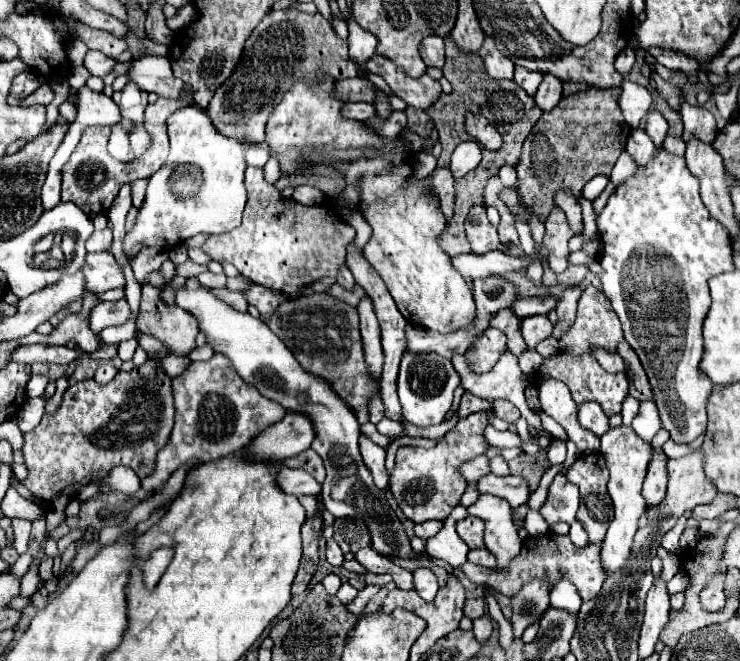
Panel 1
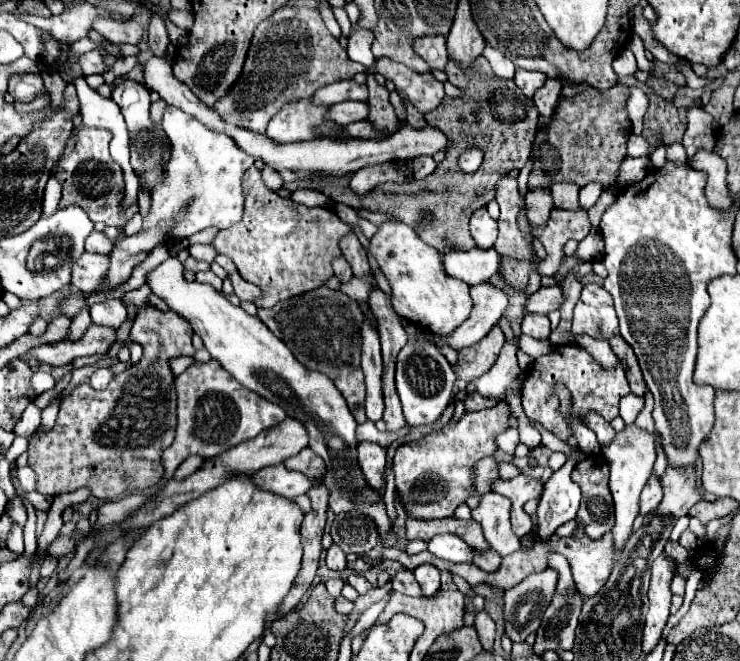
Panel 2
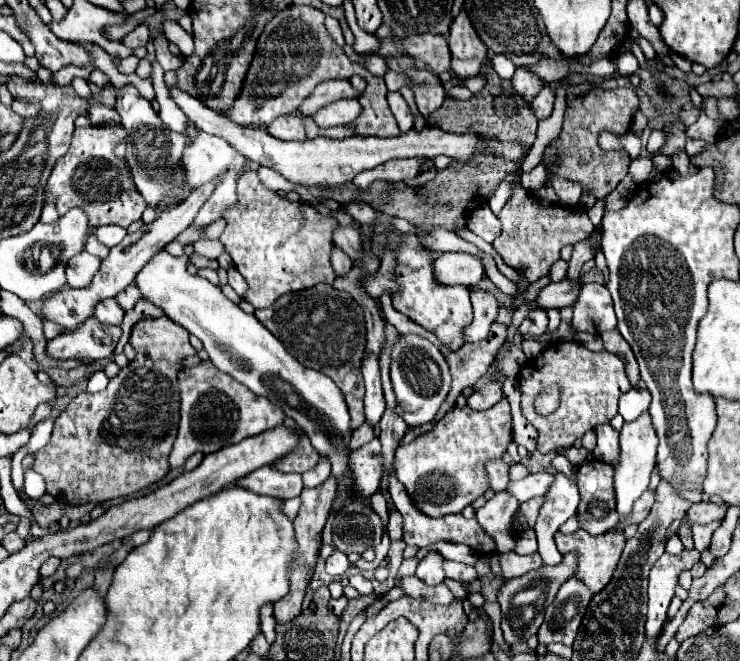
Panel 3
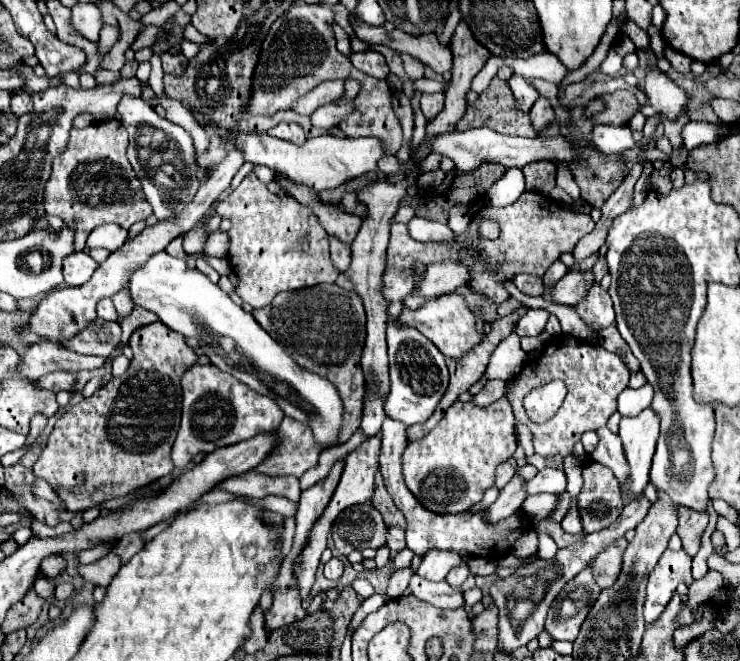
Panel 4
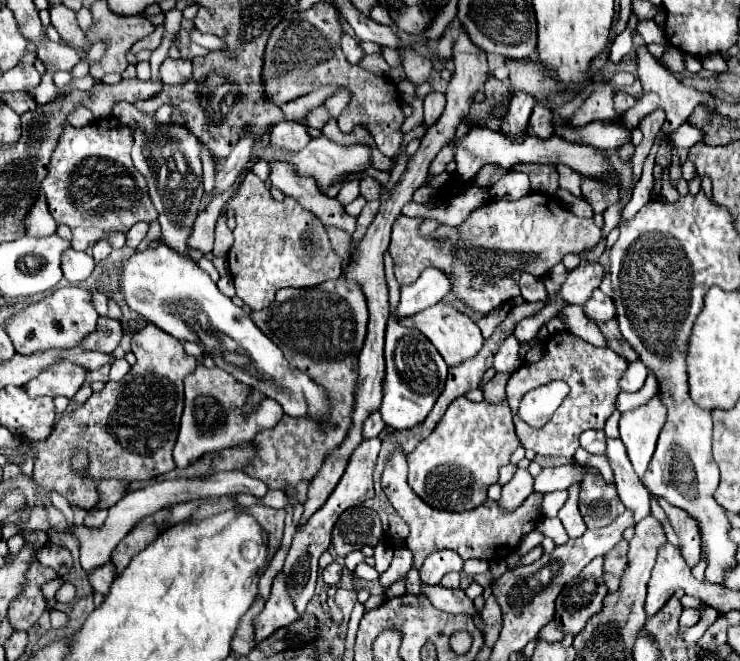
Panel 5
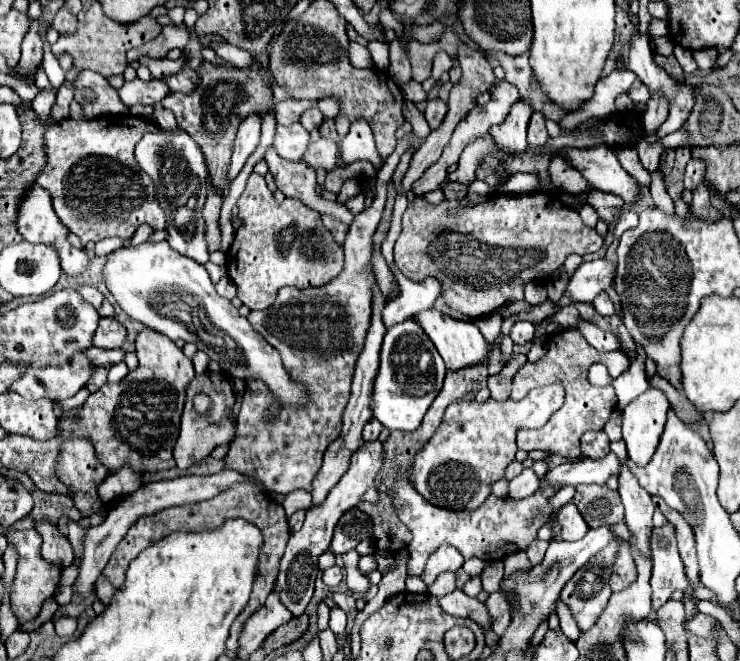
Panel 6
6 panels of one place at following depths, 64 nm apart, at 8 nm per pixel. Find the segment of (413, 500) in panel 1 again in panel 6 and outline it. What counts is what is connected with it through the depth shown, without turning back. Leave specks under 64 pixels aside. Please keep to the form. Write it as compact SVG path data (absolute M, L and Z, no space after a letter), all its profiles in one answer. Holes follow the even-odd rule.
M544 386L544 388L534 388L524 400L514 402L514 400L488 400L488 402L454 402L446 408L444 420L432 440L416 454L414 460L414 488L420 496L424 496L430 504L436 504L440 508L448 510L474 510L480 506L492 492L492 484L500 478L504 478L506 466L514 460L516 456L516 434L524 426L544 426L546 420L564 404L564 388L556 386Z

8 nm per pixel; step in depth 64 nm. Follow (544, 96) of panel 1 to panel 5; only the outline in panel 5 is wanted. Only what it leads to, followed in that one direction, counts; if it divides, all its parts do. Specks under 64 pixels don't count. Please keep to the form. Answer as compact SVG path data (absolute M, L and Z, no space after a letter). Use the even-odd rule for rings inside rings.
M536 104L534 112L530 116L526 134L536 136L536 138L550 138L554 134L554 130L552 130L552 112L546 106Z

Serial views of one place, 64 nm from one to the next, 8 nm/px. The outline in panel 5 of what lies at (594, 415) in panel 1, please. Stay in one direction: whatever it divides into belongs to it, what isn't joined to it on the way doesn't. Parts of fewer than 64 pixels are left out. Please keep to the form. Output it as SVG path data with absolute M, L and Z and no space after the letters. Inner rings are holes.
M608 438L606 444L608 444L606 458L614 470L618 496L620 496L622 504L632 512L634 524L638 524L650 512L650 492L642 486L640 478L636 476L622 440Z

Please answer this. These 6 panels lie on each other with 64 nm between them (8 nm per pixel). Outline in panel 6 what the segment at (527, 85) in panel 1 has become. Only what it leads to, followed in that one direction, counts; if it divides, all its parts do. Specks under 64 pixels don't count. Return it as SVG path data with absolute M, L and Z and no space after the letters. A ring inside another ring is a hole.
M518 100L506 120L500 126L490 128L490 138L494 140L496 148L500 148L506 154L520 154L528 148L526 144L526 128L528 120L532 116L532 110L528 104Z

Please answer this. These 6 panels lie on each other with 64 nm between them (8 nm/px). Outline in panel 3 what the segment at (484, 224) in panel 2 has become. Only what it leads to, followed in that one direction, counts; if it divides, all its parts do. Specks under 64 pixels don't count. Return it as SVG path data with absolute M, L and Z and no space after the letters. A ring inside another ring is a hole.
M488 206L476 208L476 212L472 212L468 216L466 226L474 234L478 234L482 240L496 240L496 236L500 234L500 220L492 214L492 210Z

